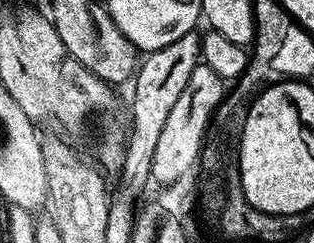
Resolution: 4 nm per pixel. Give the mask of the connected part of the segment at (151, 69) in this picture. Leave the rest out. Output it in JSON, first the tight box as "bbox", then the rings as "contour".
{"bbox":[121,30,200,187],"contour":[[[198,30],[185,33],[185,37],[177,37],[177,41],[148,54],[138,64],[133,76],[135,96],[131,99],[131,144],[129,142],[126,144],[125,154],[121,160],[123,175],[131,187],[143,187],[147,182],[152,182],[151,166],[155,160],[157,141],[161,141],[161,129],[165,129],[165,121],[169,113],[173,113],[177,97],[185,93],[185,85],[189,85],[193,69],[200,66],[200,38]]]}

